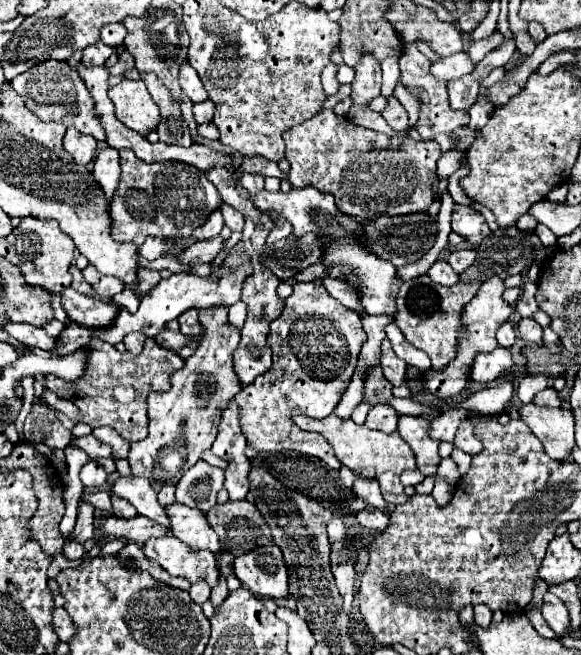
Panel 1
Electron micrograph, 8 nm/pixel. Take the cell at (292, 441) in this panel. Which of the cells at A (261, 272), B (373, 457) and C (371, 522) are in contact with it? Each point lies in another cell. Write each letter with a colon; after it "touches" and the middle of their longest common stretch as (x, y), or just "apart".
A: touches (268, 347)
B: touches (317, 432)
C: apart

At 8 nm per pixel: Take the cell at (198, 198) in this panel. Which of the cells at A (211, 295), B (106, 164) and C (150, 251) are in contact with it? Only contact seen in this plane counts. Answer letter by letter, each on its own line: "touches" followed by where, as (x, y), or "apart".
A: apart
B: touches (118, 180)
C: touches (152, 236)

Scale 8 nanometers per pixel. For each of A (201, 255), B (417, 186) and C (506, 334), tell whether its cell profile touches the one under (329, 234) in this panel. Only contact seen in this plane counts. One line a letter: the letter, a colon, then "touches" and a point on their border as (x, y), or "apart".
A: apart
B: touches (328, 193)
C: apart

